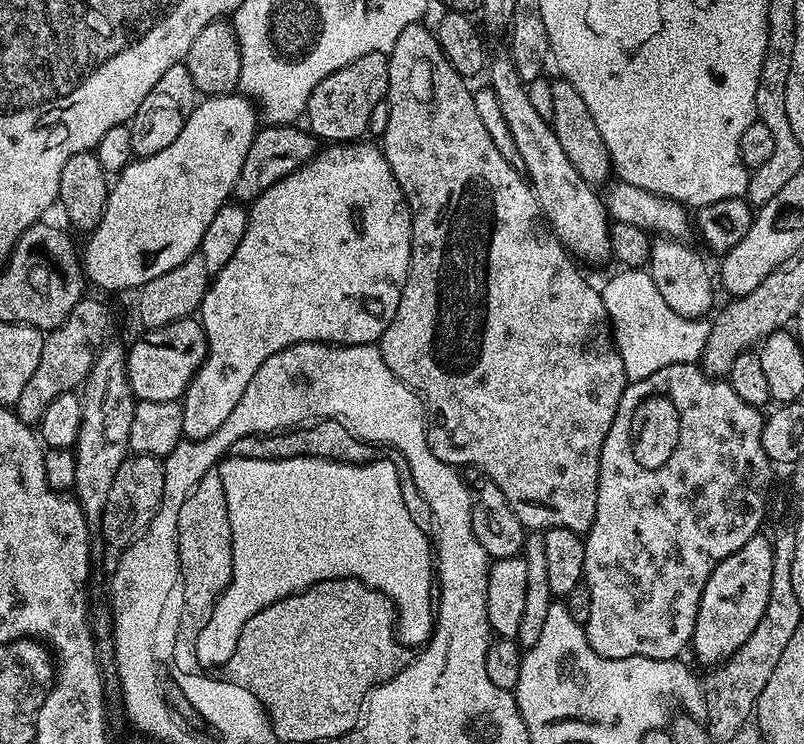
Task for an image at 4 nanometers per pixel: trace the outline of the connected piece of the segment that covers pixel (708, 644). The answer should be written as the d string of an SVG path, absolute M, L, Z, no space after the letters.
M764 534L752 536L750 542L746 542L746 546L734 550L734 554L730 554L730 558L718 562L718 566L710 574L710 578L702 590L702 598L698 606L698 618L690 645L691 651L696 651L698 663L715 666L725 656L730 655L735 648L742 646L742 642L746 642L746 638L750 638L750 634L754 632L754 626L758 624L766 610L766 602L770 600L771 573L772 540L769 537L764 537Z

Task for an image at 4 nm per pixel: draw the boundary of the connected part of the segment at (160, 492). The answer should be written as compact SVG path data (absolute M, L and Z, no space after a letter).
M133 453L124 460L122 466L114 474L113 485L107 495L106 509L100 519L100 535L112 549L123 550L136 541L148 528L150 521L165 492L165 470L163 459L152 455Z

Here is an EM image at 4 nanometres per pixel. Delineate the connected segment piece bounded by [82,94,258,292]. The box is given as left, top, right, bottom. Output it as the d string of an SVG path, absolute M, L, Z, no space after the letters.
M243 94L209 96L197 103L190 118L186 118L186 126L182 126L182 134L178 134L178 138L174 138L174 142L170 142L170 146L166 146L166 150L158 150L158 154L142 156L127 164L109 187L106 210L98 222L98 226L87 233L85 240L88 241L82 244L82 263L85 277L91 283L93 280L98 287L105 288L108 292L124 292L127 288L139 290L144 287L146 282L158 278L158 274L166 274L166 270L174 270L174 266L186 262L186 258L197 255L202 242L202 234L206 234L206 226L210 226L210 221L214 219L214 214L218 214L222 205L229 203L234 190L234 182L238 182L238 170L242 170L242 162L246 162L246 150L250 150L250 142L254 142L258 131L256 120L258 121L258 108L249 97Z

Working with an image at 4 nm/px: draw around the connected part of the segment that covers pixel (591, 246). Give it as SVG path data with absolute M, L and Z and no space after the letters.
M507 51L491 53L486 69L487 83L494 90L506 123L510 126L510 134L514 134L514 142L518 146L518 154L522 154L522 162L526 162L526 176L540 203L540 211L549 228L555 232L561 244L577 261L589 260L592 264L600 264L611 257L610 217L604 207L604 201L593 185L587 184L570 166L570 158L562 151L562 145L554 134L551 123L534 110L530 102L528 84L518 74L511 55Z

